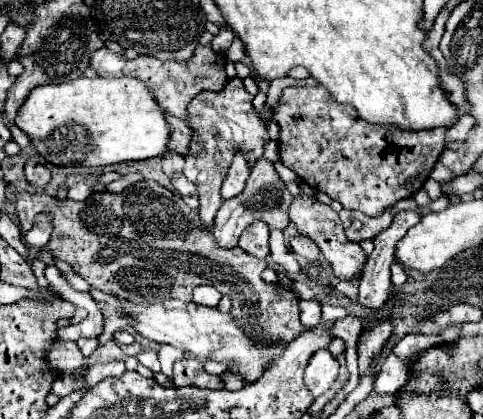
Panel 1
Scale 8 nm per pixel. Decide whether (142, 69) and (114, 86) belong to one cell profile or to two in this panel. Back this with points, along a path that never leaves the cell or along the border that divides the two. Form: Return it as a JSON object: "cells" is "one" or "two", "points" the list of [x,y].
{"cells":"two","points":[[98,74],[103,77],[131,76],[144,81],[151,88],[159,105],[166,111],[166,114]]}

